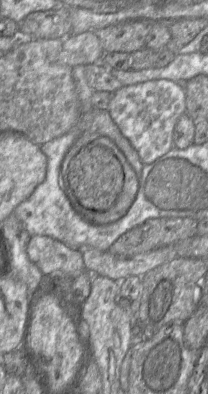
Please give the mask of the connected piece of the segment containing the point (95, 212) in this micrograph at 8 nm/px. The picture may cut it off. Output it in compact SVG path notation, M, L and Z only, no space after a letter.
M83 132L61 163L65 194L74 210L92 224L112 223L122 218L133 204L139 180L116 144L97 132Z

